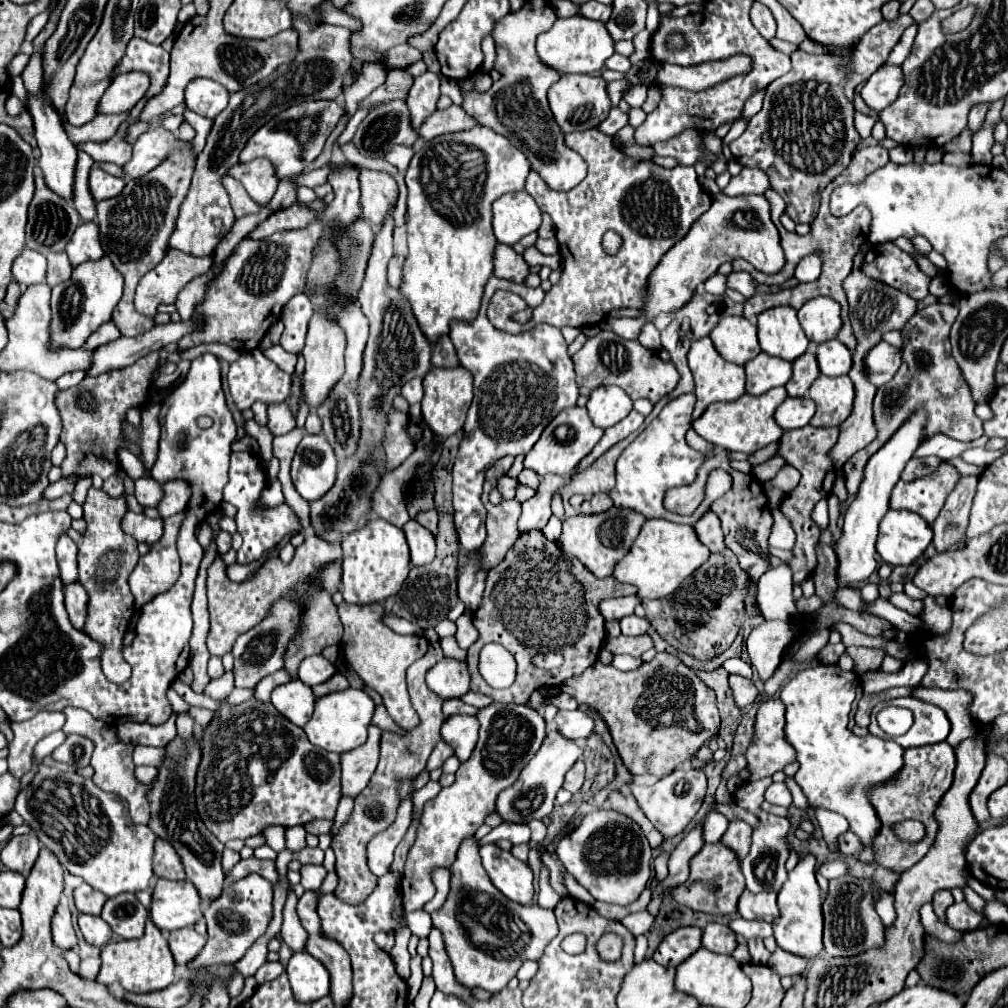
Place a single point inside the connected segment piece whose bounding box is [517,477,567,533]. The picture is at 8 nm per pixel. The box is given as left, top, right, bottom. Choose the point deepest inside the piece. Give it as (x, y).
(536, 512)

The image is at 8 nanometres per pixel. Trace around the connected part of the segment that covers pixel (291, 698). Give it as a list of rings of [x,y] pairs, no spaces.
[[[289,681],[271,693],[271,703],[283,717],[287,717],[297,727],[303,727],[313,715],[315,697],[309,685],[301,681]]]

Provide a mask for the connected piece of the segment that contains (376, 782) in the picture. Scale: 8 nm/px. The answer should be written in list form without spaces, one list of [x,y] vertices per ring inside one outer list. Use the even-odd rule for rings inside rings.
[[[437,643],[429,645],[427,653],[417,659],[409,669],[407,669],[407,685],[409,685],[409,695],[411,703],[416,706],[421,723],[413,729],[407,729],[403,735],[391,733],[391,731],[383,731],[381,735],[381,759],[379,765],[369,781],[369,785],[363,789],[361,795],[357,795],[355,799],[355,809],[353,815],[349,819],[349,823],[341,829],[341,833],[335,837],[333,841],[333,851],[337,857],[335,863],[335,871],[339,875],[339,885],[335,889],[335,895],[349,903],[349,905],[359,905],[377,885],[377,877],[371,873],[369,865],[367,865],[367,845],[369,841],[385,831],[389,825],[393,825],[395,817],[397,817],[397,777],[413,777],[417,773],[421,773],[425,769],[425,763],[433,751],[433,747],[439,743],[441,739],[441,723],[443,723],[443,711],[441,711],[441,697],[437,693],[433,693],[427,685],[425,685],[425,671],[429,667],[433,667],[433,663],[441,661],[443,651]]]

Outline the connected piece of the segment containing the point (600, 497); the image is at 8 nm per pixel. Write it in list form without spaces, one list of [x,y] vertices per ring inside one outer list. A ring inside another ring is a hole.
[[[597,493],[597,495],[593,495],[591,499],[585,499],[585,501],[581,503],[581,513],[587,513],[587,515],[603,513],[603,511],[607,511],[611,505],[613,505],[613,501],[611,501],[611,497],[609,497],[607,493]]]

